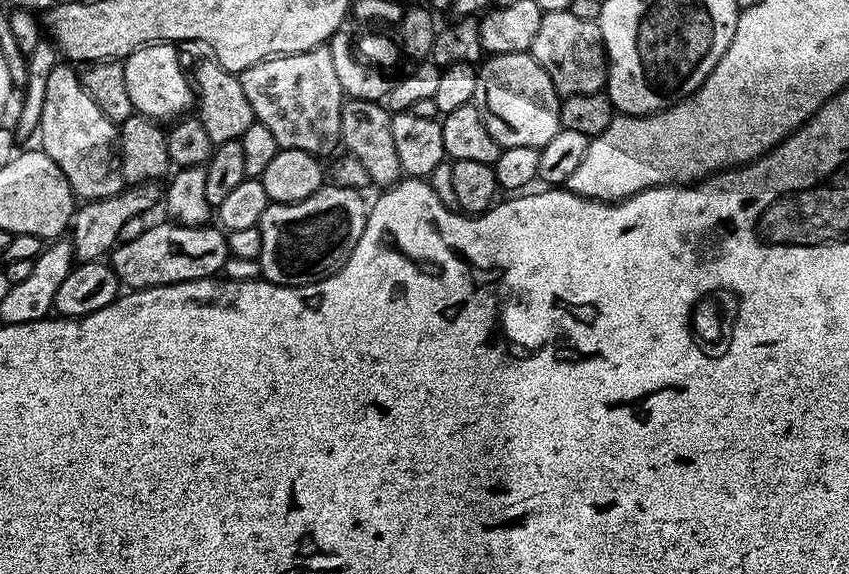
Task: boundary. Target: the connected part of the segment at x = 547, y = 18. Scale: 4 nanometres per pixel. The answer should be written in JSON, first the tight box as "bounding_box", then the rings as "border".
{"bounding_box":[530,12,608,97],"border":[[[545,12],[538,22],[538,34],[530,49],[542,70],[550,76],[561,97],[574,94],[594,94],[605,87],[608,78],[608,54],[597,22],[574,18],[569,12]]]}

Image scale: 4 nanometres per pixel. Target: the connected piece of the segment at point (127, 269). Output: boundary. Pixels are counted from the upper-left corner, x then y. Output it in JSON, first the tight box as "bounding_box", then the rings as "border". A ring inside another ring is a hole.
{"bounding_box":[110,222,230,290],"border":[[[165,222],[166,224],[155,224],[147,228],[134,242],[125,244],[117,243],[110,253],[110,263],[116,277],[121,285],[128,290],[143,290],[145,288],[157,288],[167,284],[181,284],[182,282],[194,282],[195,280],[206,280],[223,273],[224,263],[230,257],[228,251],[228,237],[219,227],[203,226],[192,227],[190,225],[175,222]]]}

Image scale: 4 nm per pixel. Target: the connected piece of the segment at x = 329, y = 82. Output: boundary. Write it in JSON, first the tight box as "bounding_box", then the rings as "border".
{"bounding_box":[239,46,346,158],"border":[[[321,46],[289,56],[272,56],[269,60],[250,66],[245,72],[239,73],[239,77],[242,91],[250,101],[250,110],[254,110],[256,115],[255,123],[266,126],[266,130],[274,134],[280,148],[302,150],[317,158],[331,157],[337,151],[336,144],[338,148],[341,143],[340,119],[346,97],[338,82],[338,74],[334,71],[331,47]]]}

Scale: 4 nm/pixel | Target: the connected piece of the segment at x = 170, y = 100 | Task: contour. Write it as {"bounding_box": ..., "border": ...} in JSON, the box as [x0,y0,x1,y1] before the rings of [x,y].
{"bounding_box":[124,42,194,122],"border":[[[172,42],[143,44],[138,50],[124,57],[126,90],[130,90],[130,102],[139,115],[157,122],[171,121],[185,115],[188,107],[194,104],[194,88],[190,76],[184,73],[180,65],[180,56],[176,53],[177,45]]]}

